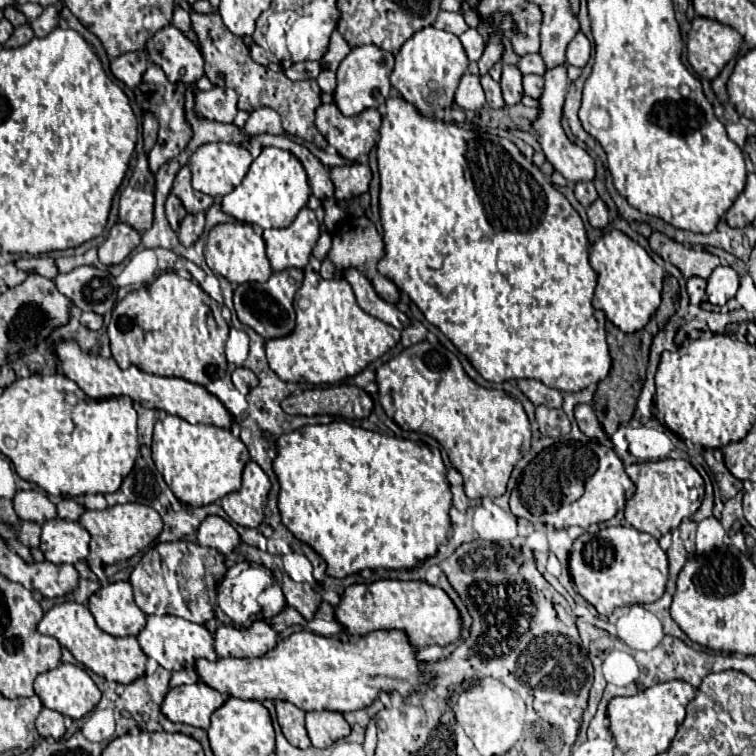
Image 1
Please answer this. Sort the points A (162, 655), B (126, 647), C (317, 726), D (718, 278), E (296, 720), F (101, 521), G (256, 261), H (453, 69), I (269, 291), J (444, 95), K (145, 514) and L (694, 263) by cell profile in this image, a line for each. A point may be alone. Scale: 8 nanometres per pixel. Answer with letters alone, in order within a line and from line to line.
A
B
C
D
E
F K
G
H J
I
L

